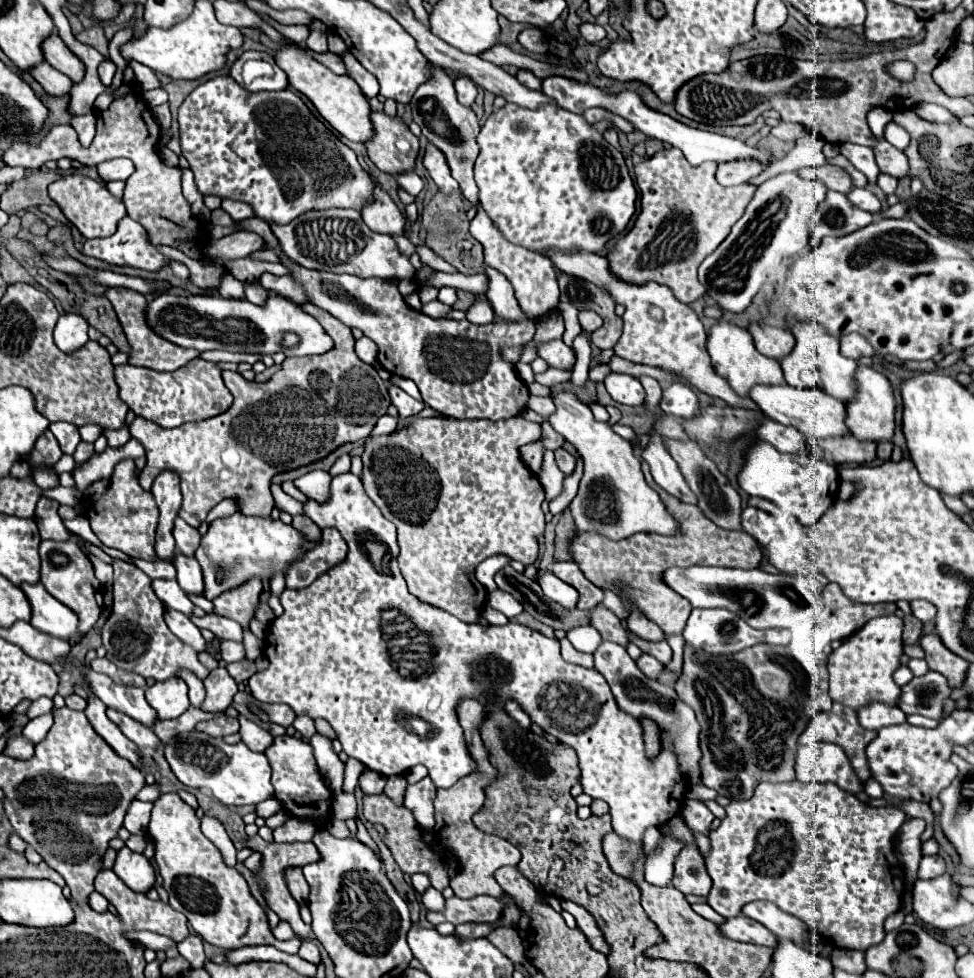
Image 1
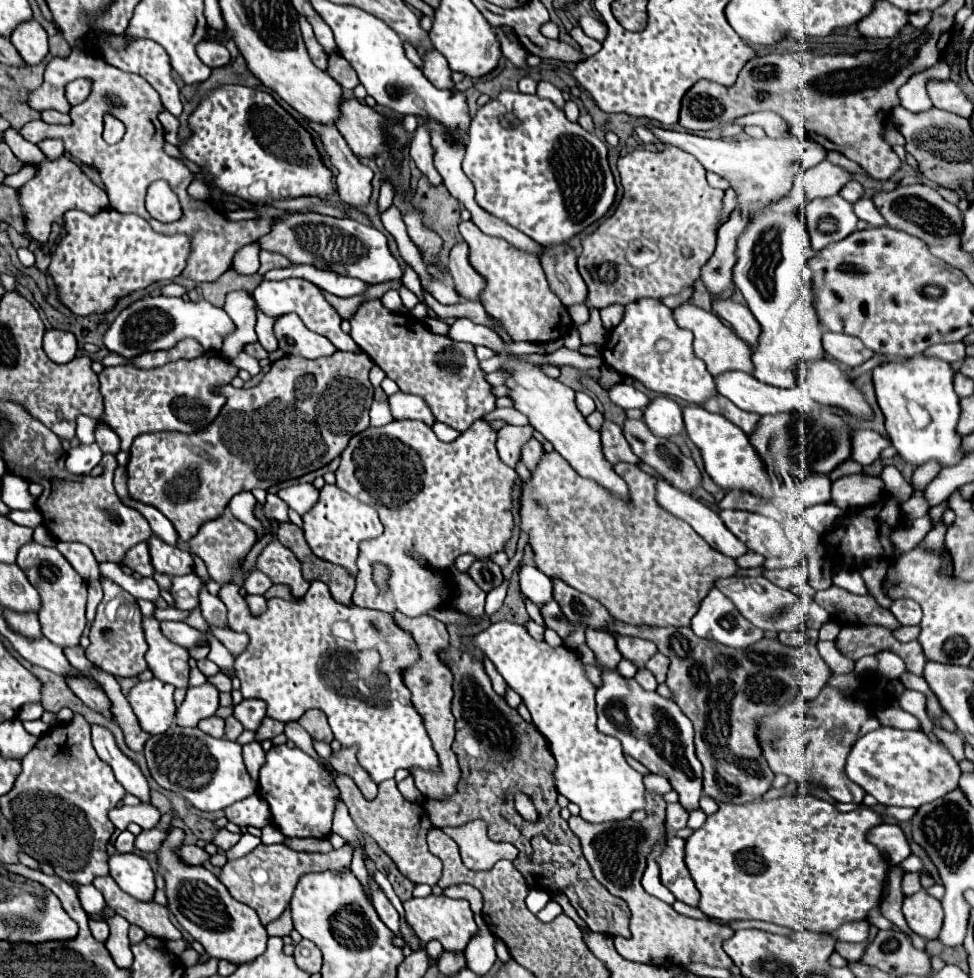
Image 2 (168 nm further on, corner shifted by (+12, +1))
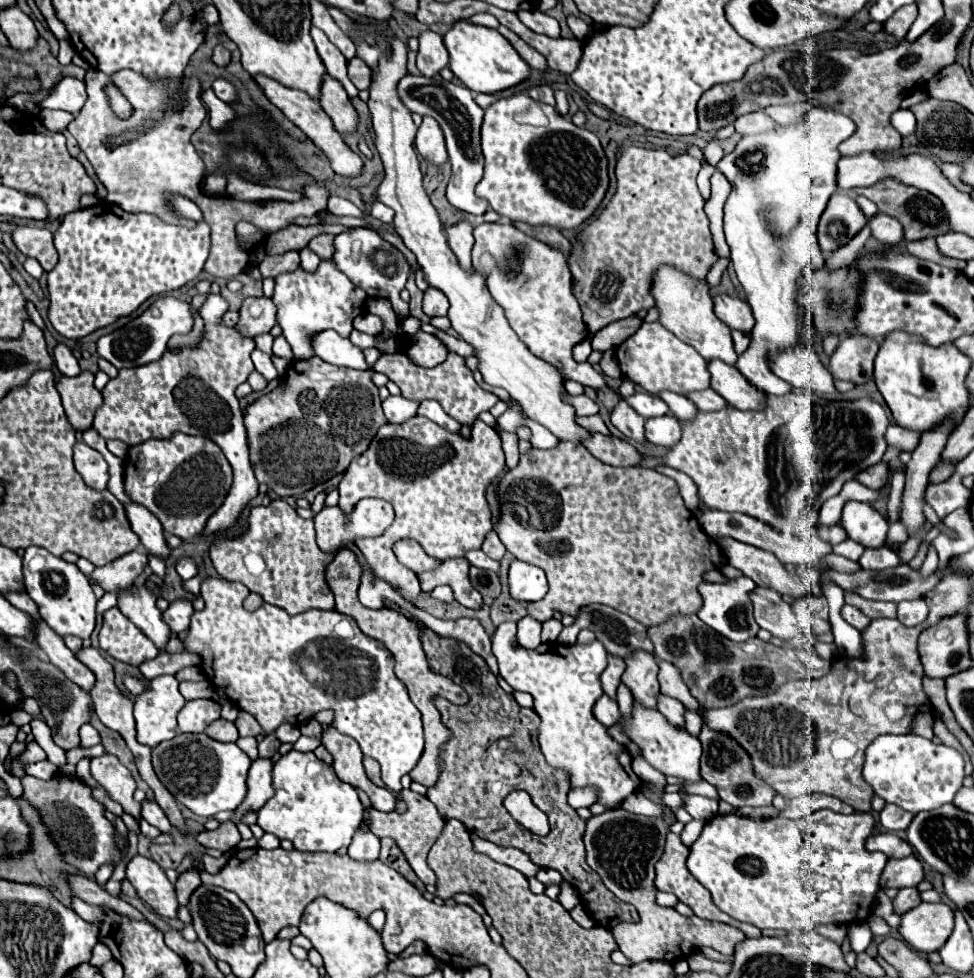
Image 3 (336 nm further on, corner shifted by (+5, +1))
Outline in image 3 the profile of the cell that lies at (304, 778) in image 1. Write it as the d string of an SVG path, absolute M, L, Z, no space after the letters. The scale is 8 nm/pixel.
M288 751L274 763L272 773L272 787L274 797L260 809L260 827L266 833L276 835L278 839L290 839L296 849L300 851L338 851L340 847L348 847L356 827L362 823L362 803L356 795L356 789L350 783L344 783L334 773L332 765L318 759L314 753L302 751Z

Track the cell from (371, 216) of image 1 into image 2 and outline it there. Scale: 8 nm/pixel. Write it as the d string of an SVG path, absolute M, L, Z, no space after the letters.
M305 119L307 125L319 135L321 145L329 157L329 163L333 169L337 169L337 191L339 197L349 205L367 205L371 197L371 179L373 171L363 165L357 155L349 149L343 135L337 131L335 125L321 125L315 121Z

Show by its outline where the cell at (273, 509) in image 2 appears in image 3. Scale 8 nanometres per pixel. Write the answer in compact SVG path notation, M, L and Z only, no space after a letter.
M284 499L252 507L248 531L234 539L214 539L210 559L224 579L244 583L250 591L260 593L266 603L280 605L292 615L308 609L334 609L334 595L324 579L324 567L332 561L332 555L318 549L314 523L298 517Z

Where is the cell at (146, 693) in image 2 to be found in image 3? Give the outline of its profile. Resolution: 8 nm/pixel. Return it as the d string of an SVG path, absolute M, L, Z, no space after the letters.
M162 675L162 677L152 679L148 683L148 689L142 691L140 695L136 695L136 701L134 701L134 717L136 717L138 741L148 745L148 747L156 747L160 741L172 739L178 733L176 715L184 707L184 703L186 703L186 699L180 695L178 679L174 675Z

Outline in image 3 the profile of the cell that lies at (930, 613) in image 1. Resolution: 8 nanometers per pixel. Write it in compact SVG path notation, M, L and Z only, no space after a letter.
M914 599L914 601L902 601L898 603L898 619L906 627L916 627L924 623L928 617L928 605L924 599Z

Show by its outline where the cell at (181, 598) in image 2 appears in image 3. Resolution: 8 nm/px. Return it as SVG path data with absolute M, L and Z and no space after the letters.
M180 597L180 599L172 601L170 607L164 611L164 621L168 621L172 633L180 633L180 631L184 631L188 627L192 613L194 613L192 599Z

